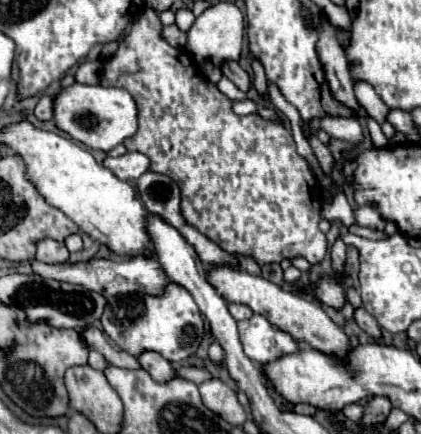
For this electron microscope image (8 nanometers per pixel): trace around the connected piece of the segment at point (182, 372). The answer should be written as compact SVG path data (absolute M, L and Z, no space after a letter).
M176 367L174 373L176 373L176 377L186 379L186 381L192 381L192 383L196 383L196 385L212 377L206 369L198 369L198 367Z

